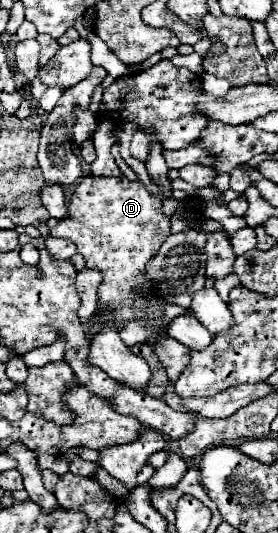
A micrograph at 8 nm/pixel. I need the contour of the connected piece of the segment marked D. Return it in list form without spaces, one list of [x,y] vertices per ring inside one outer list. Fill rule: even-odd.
[[[84,176],[76,184],[74,194],[70,198],[68,218],[62,218],[58,226],[50,230],[50,234],[72,240],[78,252],[86,258],[86,266],[102,272],[104,278],[98,288],[98,310],[104,310],[104,314],[108,314],[108,322],[104,324],[110,328],[116,328],[116,332],[120,334],[126,346],[134,346],[134,344],[154,346],[154,342],[168,338],[166,328],[174,318],[192,316],[190,308],[184,310],[182,306],[172,306],[170,302],[164,302],[164,298],[160,298],[158,294],[144,290],[148,282],[146,266],[158,254],[162,242],[170,236],[170,218],[166,218],[162,212],[162,200],[150,196],[142,182],[128,182],[126,178],[118,180],[118,178],[108,178],[108,176]],[[118,320],[122,320],[124,326],[116,326]]]

